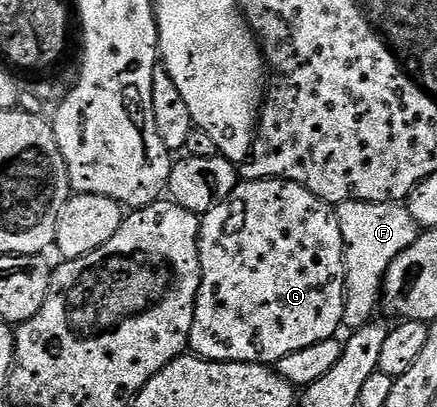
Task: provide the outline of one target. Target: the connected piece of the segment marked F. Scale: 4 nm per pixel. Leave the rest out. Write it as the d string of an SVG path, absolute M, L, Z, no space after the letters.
M341 202L336 213L346 245L346 307L342 324L353 332L369 326L377 315L374 313L380 310L386 273L396 256L417 240L420 227L406 205L396 202Z

